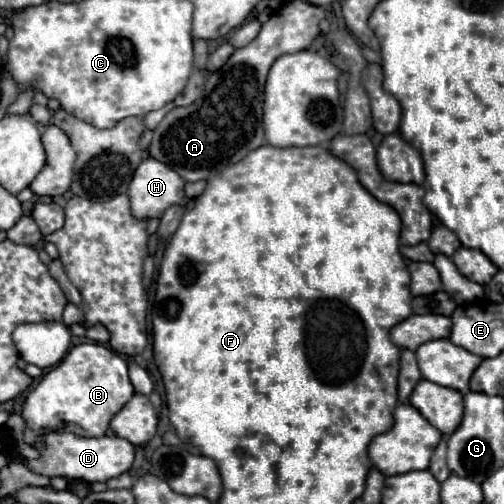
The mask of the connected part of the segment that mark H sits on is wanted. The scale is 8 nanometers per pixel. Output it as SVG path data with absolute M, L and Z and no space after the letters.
M151 156L145 158L129 184L133 216L161 218L169 206L183 202L183 186L185 180L173 168Z

